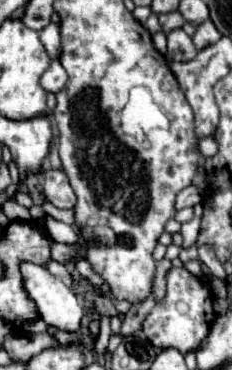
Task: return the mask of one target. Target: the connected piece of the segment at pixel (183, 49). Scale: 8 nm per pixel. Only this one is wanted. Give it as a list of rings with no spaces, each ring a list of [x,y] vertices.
[[[175,29],[167,35],[169,41],[169,51],[167,51],[167,59],[173,61],[189,61],[197,55],[197,49],[191,41],[191,37],[183,31],[183,29]]]

